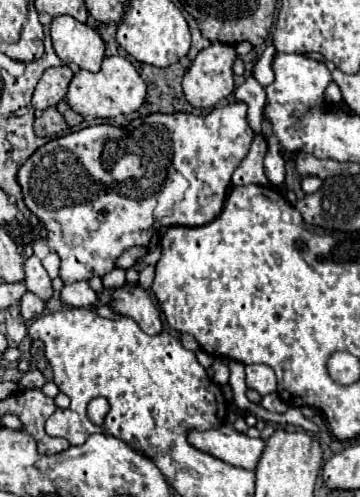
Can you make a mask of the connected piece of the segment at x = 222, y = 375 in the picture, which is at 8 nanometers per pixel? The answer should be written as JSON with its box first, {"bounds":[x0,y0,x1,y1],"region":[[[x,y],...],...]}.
{"bounds":[212,359,230,385],"region":[[[216,359],[214,365],[212,365],[212,369],[214,369],[214,381],[216,381],[218,385],[226,385],[226,383],[228,383],[228,375],[230,375],[228,365],[226,365],[224,361]]]}

